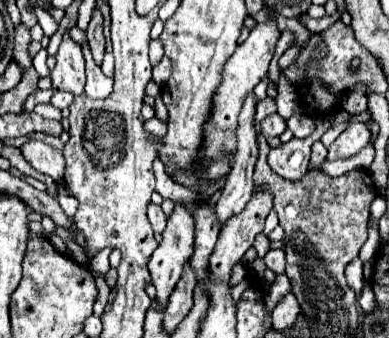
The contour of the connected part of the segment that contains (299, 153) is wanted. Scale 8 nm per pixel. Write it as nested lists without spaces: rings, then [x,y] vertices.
[[[318,117],[316,119],[316,131],[306,139],[290,139],[288,143],[282,143],[280,147],[272,149],[268,155],[268,163],[274,173],[280,173],[288,181],[298,181],[302,173],[308,171],[310,163],[310,147],[314,141],[322,137],[330,129],[330,117]]]

